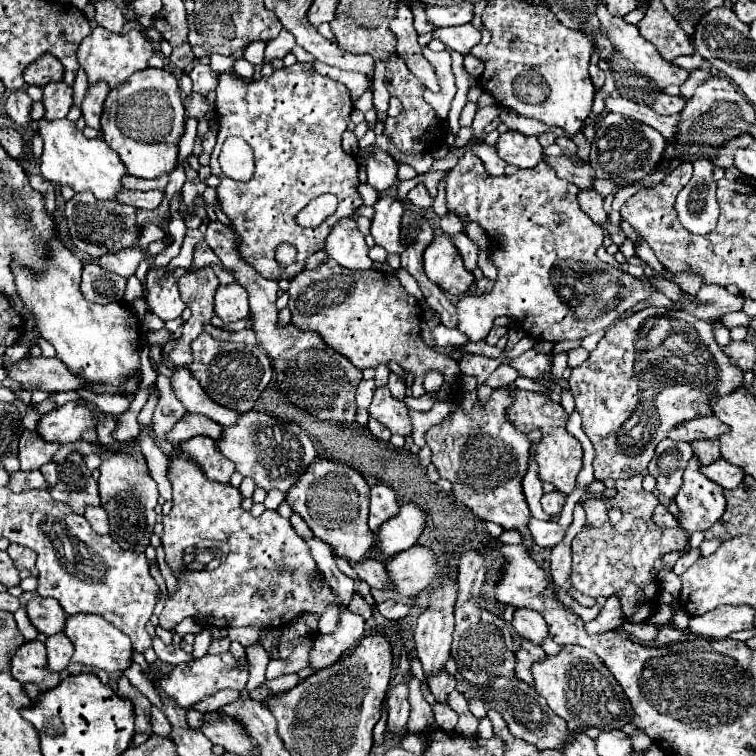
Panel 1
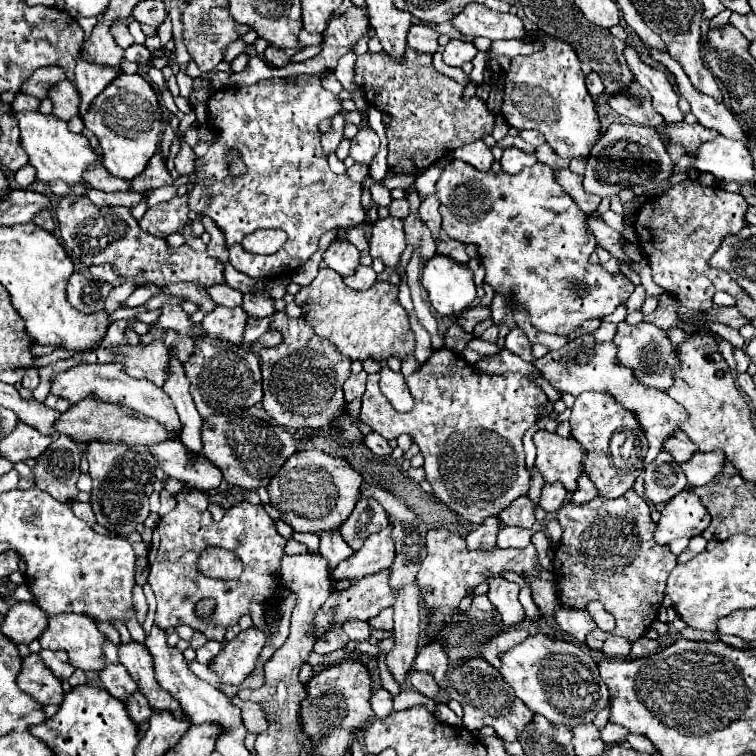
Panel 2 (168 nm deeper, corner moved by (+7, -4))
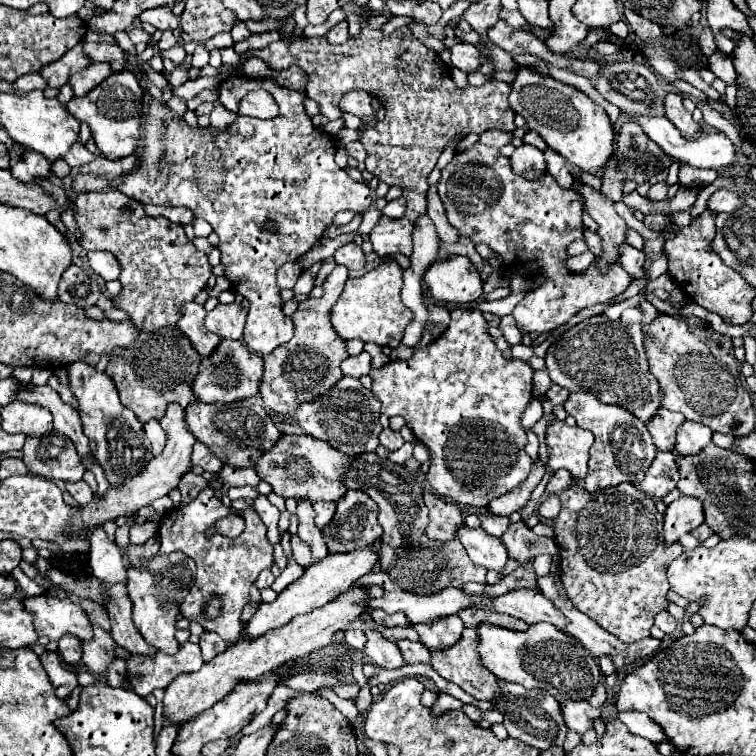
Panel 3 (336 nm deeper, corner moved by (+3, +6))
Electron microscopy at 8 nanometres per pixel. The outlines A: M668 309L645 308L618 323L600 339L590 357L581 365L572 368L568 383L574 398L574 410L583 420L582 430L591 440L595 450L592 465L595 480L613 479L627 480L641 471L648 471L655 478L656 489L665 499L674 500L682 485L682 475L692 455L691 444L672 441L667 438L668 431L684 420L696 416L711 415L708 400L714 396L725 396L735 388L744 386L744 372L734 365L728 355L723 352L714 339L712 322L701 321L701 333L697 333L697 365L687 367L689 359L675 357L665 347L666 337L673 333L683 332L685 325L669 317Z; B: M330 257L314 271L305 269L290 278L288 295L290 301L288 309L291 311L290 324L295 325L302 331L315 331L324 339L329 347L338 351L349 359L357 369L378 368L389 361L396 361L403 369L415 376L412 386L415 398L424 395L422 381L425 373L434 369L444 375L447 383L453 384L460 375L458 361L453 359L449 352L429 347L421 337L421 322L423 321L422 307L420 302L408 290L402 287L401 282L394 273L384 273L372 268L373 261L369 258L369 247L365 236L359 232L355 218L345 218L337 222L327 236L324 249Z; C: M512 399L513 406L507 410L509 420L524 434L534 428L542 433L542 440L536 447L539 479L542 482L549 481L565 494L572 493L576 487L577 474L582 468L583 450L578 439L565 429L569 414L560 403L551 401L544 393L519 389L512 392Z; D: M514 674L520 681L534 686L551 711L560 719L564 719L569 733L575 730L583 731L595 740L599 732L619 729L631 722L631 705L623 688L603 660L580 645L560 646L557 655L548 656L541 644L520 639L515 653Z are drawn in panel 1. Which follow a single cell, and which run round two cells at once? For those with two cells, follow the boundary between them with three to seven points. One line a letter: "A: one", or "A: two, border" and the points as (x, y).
A: two, border (666, 438), (656, 446), (654, 455), (648, 463), (647, 470)
B: two, border (329, 258), (332, 258), (340, 266), (348, 269), (364, 270), (372, 268)
C: one
D: two, border (547, 656), (542, 659), (536, 659), (530, 665), (531, 681), (533, 684)

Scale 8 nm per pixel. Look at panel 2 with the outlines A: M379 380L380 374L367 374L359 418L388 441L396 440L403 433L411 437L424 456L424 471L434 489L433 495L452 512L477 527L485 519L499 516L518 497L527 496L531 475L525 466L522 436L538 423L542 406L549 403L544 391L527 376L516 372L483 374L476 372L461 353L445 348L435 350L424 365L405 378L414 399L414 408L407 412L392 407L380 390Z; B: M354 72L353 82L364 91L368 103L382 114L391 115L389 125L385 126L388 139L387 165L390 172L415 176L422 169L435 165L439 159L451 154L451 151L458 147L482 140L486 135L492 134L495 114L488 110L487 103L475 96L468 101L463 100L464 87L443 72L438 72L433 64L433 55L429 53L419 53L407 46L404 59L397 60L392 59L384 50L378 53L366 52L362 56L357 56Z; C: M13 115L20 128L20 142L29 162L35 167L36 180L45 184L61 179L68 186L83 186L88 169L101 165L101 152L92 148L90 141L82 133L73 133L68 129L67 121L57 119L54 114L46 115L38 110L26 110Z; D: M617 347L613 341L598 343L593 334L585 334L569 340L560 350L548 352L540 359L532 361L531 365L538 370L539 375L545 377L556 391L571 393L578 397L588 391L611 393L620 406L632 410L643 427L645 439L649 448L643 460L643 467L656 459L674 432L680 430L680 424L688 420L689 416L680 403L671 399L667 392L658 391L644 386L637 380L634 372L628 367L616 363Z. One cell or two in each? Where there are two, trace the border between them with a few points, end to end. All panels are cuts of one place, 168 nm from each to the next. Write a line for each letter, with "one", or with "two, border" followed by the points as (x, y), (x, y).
A: one
B: one
C: one
D: one

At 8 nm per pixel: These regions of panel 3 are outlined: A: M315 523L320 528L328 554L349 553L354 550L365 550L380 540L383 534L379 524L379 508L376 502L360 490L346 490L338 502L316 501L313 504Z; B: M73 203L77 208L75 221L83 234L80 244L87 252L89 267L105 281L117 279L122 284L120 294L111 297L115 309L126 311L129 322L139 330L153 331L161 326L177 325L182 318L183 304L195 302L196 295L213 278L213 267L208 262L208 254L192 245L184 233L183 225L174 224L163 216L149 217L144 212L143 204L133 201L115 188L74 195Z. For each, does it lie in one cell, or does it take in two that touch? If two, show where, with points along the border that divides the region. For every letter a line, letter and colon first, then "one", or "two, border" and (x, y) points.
A: two, border (337, 502), (330, 520), (321, 530)
B: two, border (87, 252), (89, 250), (108, 250), (119, 263), (120, 270), (117, 279)

